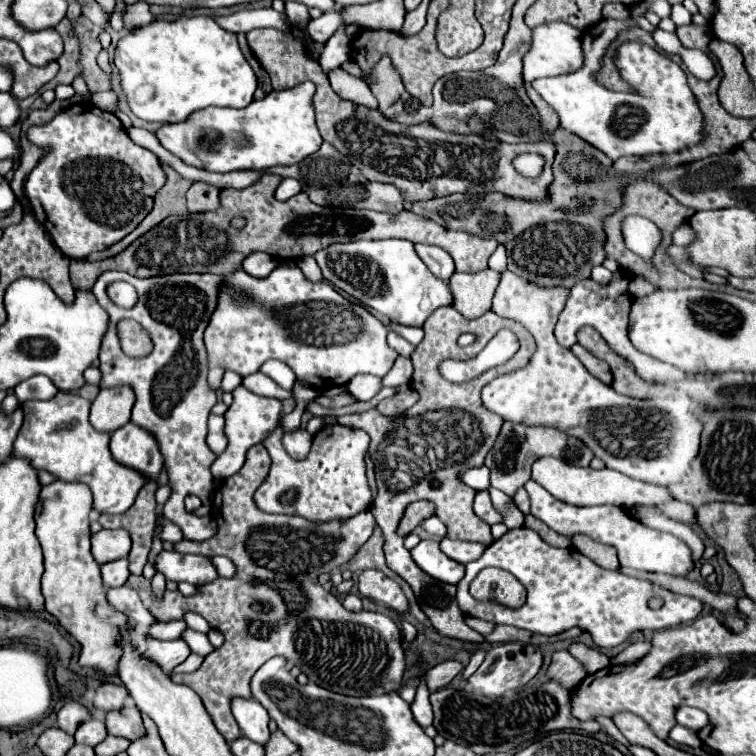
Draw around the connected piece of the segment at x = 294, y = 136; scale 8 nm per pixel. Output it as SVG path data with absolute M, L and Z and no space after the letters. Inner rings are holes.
M305 81L292 89L272 91L244 109L200 109L194 111L188 121L162 125L156 131L156 137L162 147L178 155L186 165L196 165L216 173L294 165L316 153L322 145L312 111L312 95L315 92L315 84Z

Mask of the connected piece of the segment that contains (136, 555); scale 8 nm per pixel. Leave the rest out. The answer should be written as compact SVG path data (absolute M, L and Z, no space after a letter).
M150 481L142 487L140 495L136 497L134 505L120 515L100 515L100 525L104 529L126 529L132 535L132 551L128 555L130 561L130 573L142 575L142 567L146 565L150 547L152 547L152 535L154 535L154 493L158 485L156 481Z

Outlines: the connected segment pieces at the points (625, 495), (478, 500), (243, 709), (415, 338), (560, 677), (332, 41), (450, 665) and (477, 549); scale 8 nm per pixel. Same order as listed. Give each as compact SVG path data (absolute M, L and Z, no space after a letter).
M542 457L532 465L532 479L538 481L546 491L550 491L556 499L570 503L570 505L578 505L578 507L588 507L588 505L618 505L618 507L634 507L634 505L650 505L650 507L658 507L666 501L672 501L672 495L668 489L652 485L652 483L644 483L644 481L636 481L630 479L614 469L592 469L592 467L576 467L576 465L568 465L562 459L556 457Z
M478 491L474 498L473 509L476 515L480 515L486 523L494 525L494 523L502 523L502 515L498 511L494 511L490 495L488 491Z
M254 697L232 699L232 713L234 713L244 737L248 737L260 745L264 745L268 741L268 737L270 737L270 731L268 731L270 715Z
M390 324L387 325L388 329L398 331L398 333L402 333L410 343L414 343L414 345L418 345L420 341L422 341L422 337L424 337L424 331L420 329L420 327L402 327L399 324Z
M556 651L554 657L552 657L552 665L548 669L548 677L558 681L558 683L564 683L564 687L572 689L572 687L578 687L578 683L582 683L582 679L586 679L586 669L584 665L574 659L568 651Z
M342 23L338 27L338 31L326 41L326 47L324 47L324 53L320 57L320 65L322 67L340 67L344 61L350 59L350 39L346 35L346 25Z
M442 661L442 663L434 665L424 675L424 681L426 681L428 691L434 693L434 691L444 689L460 671L462 671L462 663L460 661Z
M444 537L442 541L440 541L440 547L442 547L442 551L448 555L448 557L452 557L454 561L460 561L460 563L468 563L468 561L474 561L474 559L478 559L482 553L484 553L484 549L486 549L486 545L482 545L482 543L474 543L474 541L456 541L456 539L448 539L448 537Z

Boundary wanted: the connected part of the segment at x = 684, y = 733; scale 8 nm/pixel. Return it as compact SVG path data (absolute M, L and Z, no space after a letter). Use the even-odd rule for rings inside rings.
M676 725L670 731L670 739L676 741L678 745L688 745L688 747L700 747L702 745L698 733L692 731L692 729L688 729L688 727L682 727L682 725Z

